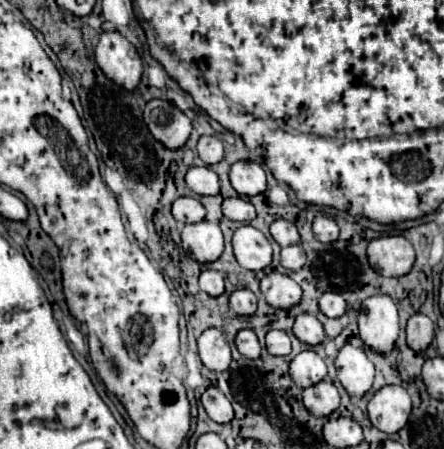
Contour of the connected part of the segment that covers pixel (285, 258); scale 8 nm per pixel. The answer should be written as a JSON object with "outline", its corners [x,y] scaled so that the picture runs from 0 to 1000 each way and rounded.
{"outline":[[[651,546],[651,550],[637,550],[633,555],[633,590],[642,599],[655,599],[655,604],[669,604],[687,590],[687,559],[678,546]]]}

